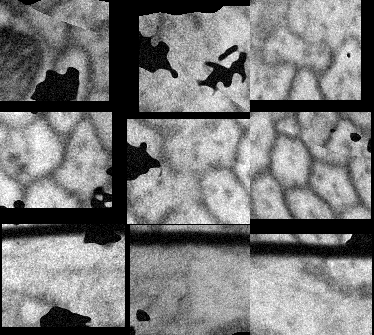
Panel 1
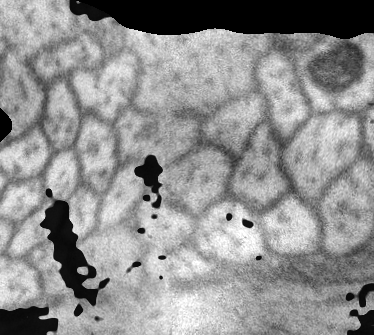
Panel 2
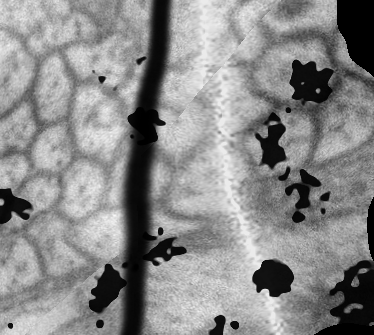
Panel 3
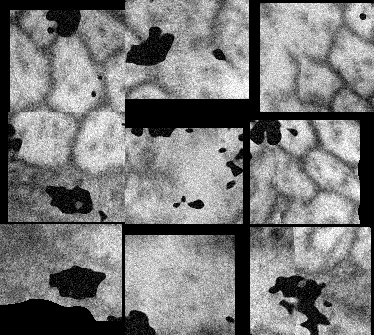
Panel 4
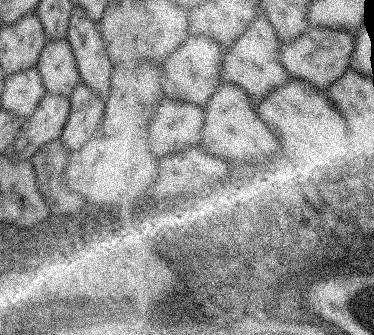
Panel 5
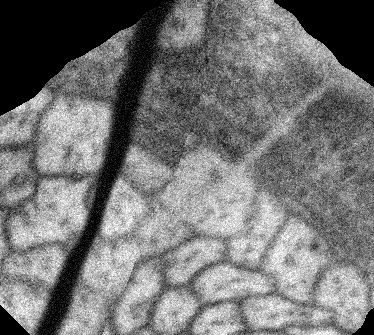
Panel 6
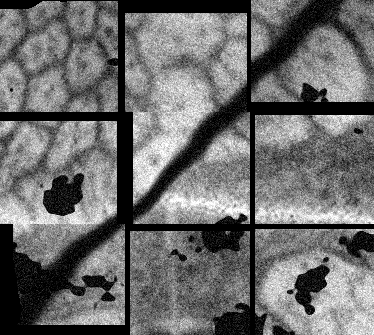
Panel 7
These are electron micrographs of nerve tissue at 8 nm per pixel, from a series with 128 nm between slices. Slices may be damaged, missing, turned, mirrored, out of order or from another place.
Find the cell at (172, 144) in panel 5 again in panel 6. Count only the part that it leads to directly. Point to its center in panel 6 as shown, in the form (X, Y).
(117, 205)

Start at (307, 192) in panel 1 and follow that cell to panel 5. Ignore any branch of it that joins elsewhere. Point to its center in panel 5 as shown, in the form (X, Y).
(46, 126)

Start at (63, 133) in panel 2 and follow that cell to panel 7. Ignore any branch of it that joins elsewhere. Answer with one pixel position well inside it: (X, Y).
(81, 14)

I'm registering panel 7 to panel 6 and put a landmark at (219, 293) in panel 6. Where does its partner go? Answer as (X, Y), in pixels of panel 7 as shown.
(64, 138)

